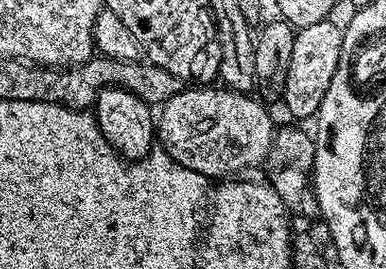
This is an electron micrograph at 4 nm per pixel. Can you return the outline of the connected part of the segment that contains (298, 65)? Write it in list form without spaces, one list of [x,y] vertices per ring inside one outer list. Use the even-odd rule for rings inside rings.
[[[329,19],[307,26],[297,32],[295,47],[291,50],[291,66],[287,66],[287,82],[283,93],[285,108],[294,116],[294,121],[305,122],[308,118],[316,117],[319,106],[327,94],[327,86],[331,86],[331,78],[335,78],[335,70],[339,66],[339,54],[343,50],[343,29],[335,26]]]

